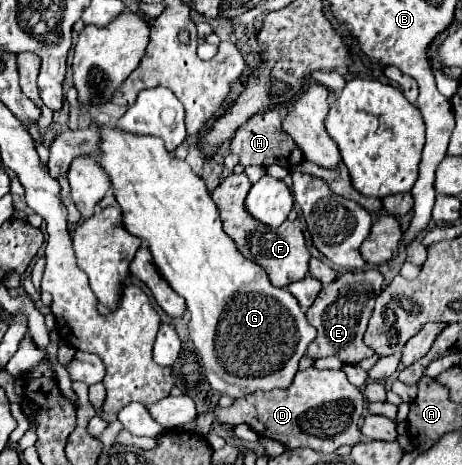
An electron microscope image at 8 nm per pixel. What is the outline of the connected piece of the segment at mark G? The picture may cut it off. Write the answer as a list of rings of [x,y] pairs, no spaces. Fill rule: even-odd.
[[[98,126],[98,132],[98,164],[106,170],[112,182],[114,198],[122,210],[122,224],[130,234],[148,242],[160,276],[170,284],[170,288],[174,288],[176,294],[184,296],[190,312],[188,332],[204,362],[206,378],[212,390],[240,398],[256,390],[288,388],[298,372],[298,360],[316,338],[316,330],[308,324],[306,312],[300,308],[298,300],[286,288],[272,286],[266,272],[238,252],[230,236],[222,230],[218,208],[214,206],[204,180],[192,172],[188,162],[166,152],[162,140],[154,136],[134,136],[108,126]]]

